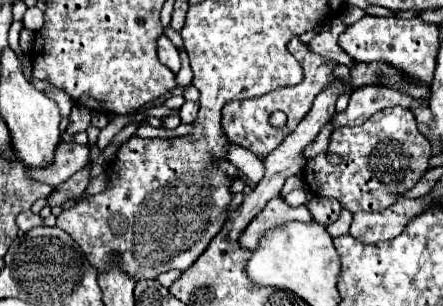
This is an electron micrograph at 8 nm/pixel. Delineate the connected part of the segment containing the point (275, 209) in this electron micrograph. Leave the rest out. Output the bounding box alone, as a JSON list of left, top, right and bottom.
[239,196,313,250]

